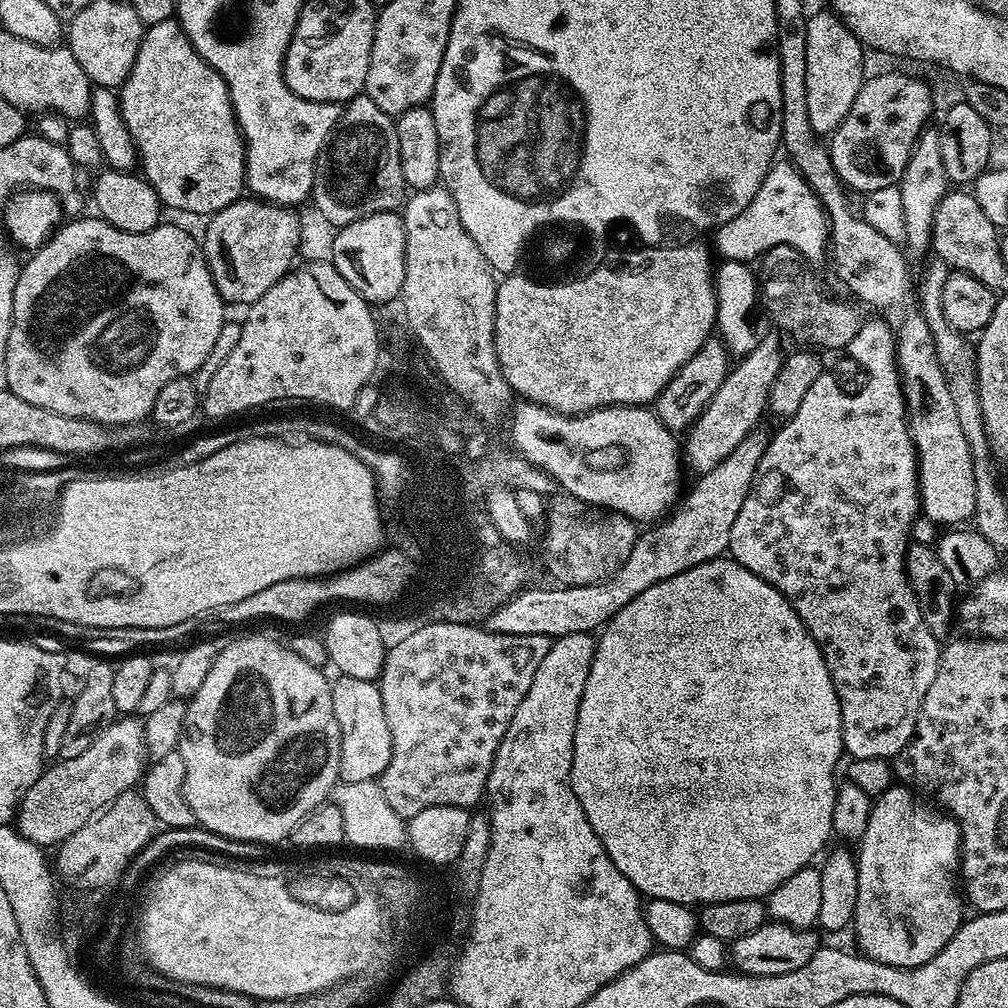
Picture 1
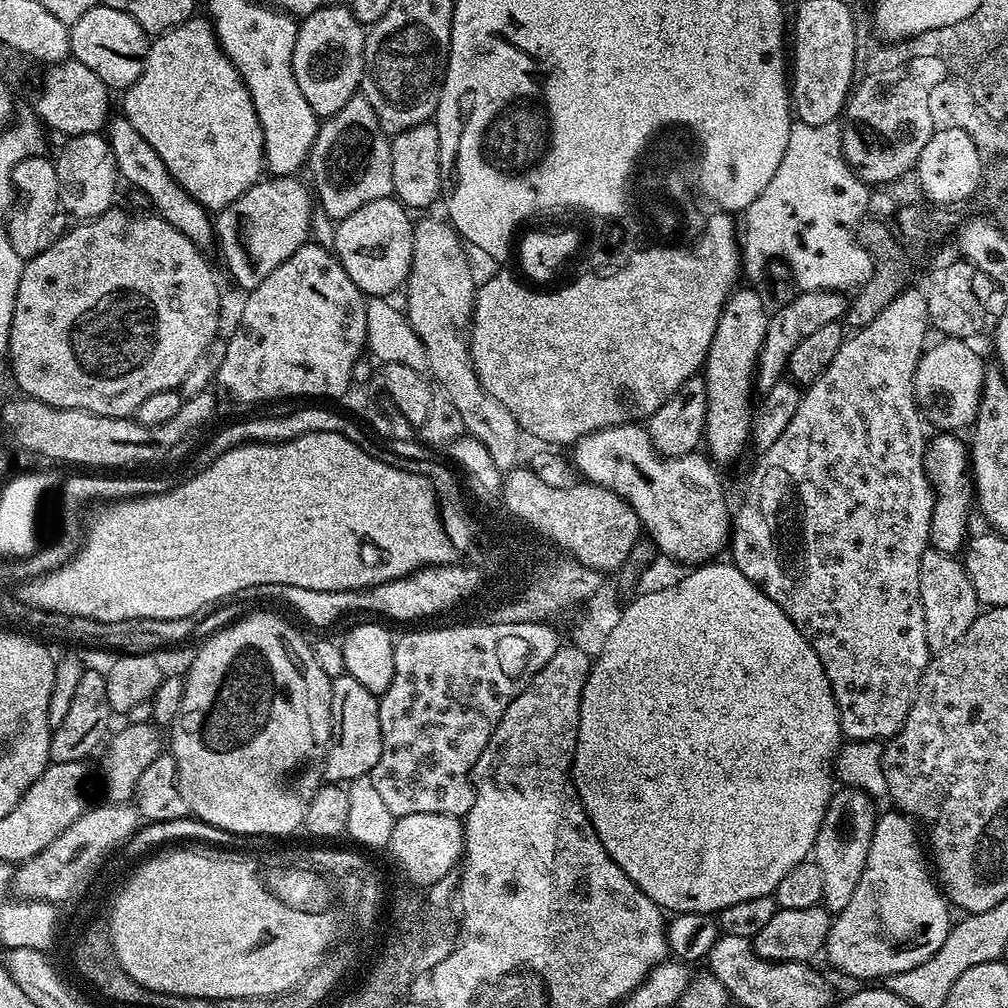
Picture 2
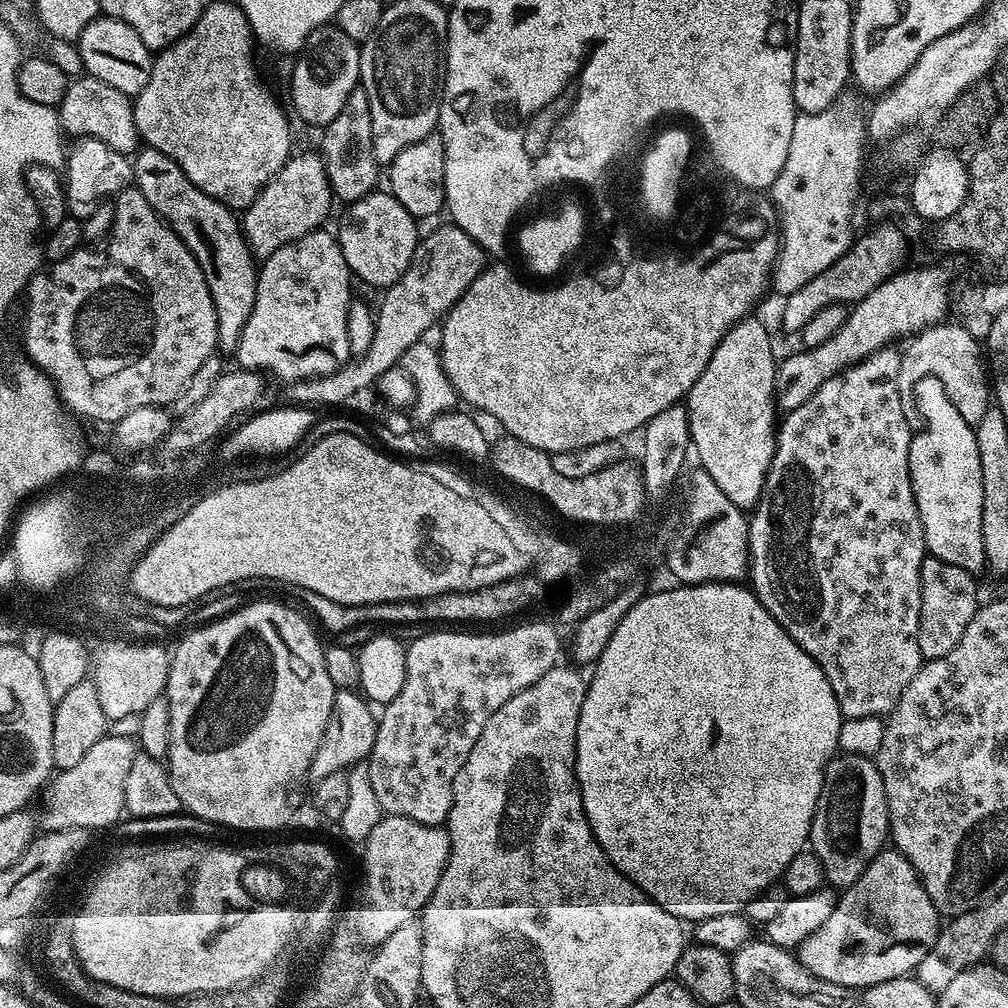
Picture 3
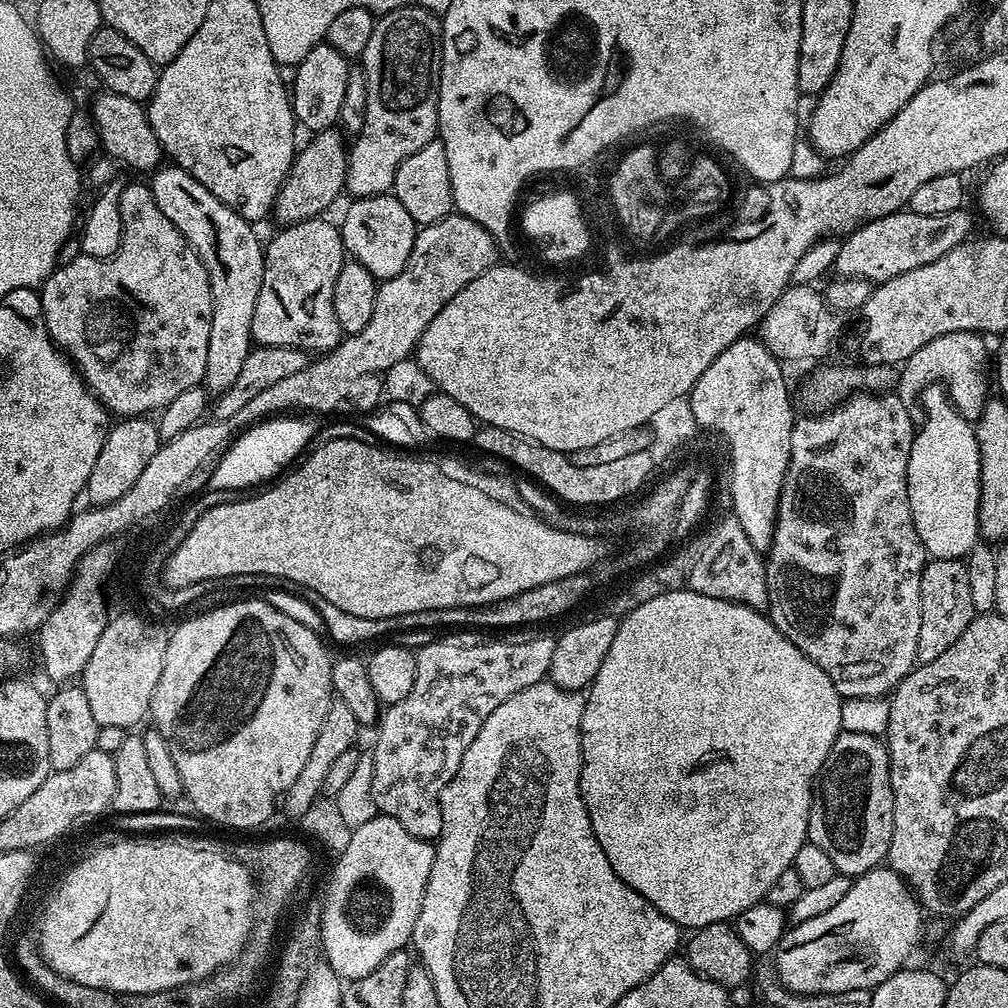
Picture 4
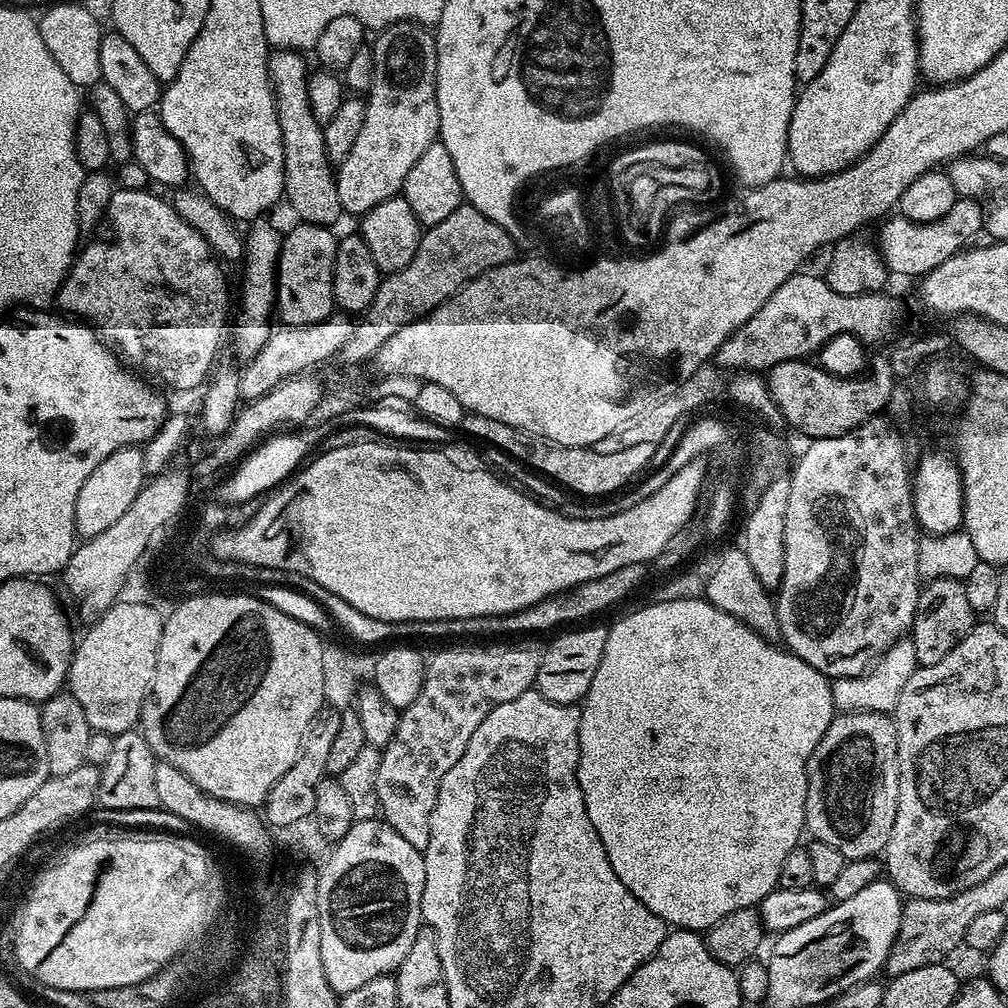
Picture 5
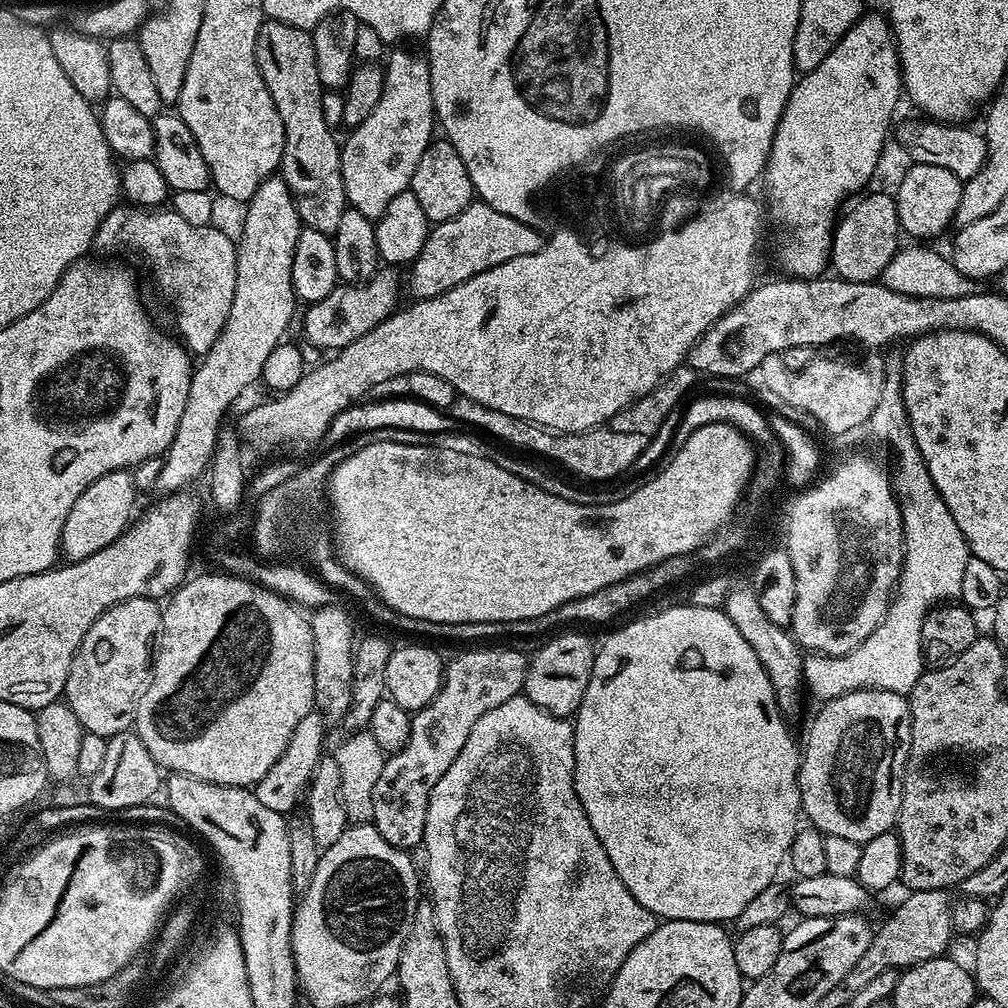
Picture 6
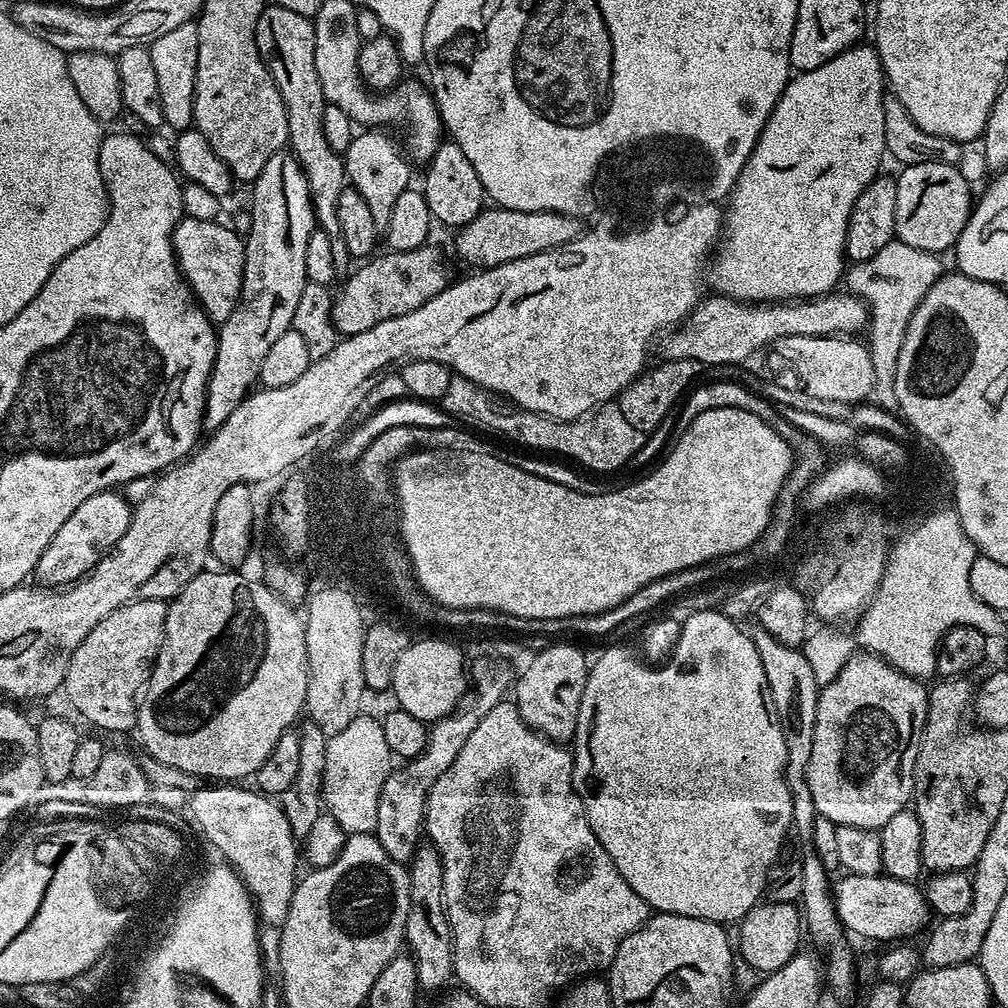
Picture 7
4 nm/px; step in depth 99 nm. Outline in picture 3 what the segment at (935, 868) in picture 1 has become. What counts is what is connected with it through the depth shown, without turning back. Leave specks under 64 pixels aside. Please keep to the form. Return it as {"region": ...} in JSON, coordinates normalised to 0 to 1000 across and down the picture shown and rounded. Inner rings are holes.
{"region":[[[881,839],[861,856],[857,866],[842,881],[832,886],[827,907],[823,907],[817,918],[812,919],[812,923],[794,937],[792,947],[795,956],[812,970],[831,974],[831,978],[856,982],[908,965],[911,954],[923,946],[923,938],[927,938],[934,920],[934,906],[930,905],[927,895],[923,895],[923,887],[919,887],[914,879],[913,868],[895,846]]]}

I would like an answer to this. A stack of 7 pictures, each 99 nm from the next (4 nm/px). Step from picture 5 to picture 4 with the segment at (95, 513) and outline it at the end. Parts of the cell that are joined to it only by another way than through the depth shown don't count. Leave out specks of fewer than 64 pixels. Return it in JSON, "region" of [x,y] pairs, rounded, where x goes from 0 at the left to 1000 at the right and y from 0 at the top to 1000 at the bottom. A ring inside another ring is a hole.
{"region":[[[123,415],[112,420],[107,426],[107,433],[103,436],[101,446],[93,458],[93,466],[89,466],[85,492],[88,492],[92,501],[109,500],[121,494],[137,473],[141,466],[145,466],[145,458],[153,454],[153,450],[160,442],[159,426],[147,415]]]}

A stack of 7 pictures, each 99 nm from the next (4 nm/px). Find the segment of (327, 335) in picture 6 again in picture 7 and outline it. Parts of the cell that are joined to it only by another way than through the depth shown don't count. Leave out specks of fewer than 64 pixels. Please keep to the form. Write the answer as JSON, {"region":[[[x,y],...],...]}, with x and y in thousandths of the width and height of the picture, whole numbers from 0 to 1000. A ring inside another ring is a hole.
{"region":[[[429,245],[402,250],[385,248],[382,254],[373,252],[358,261],[361,263],[354,270],[346,269],[343,274],[345,279],[338,284],[337,291],[332,291],[329,300],[329,322],[334,330],[344,335],[359,327],[367,327],[367,323],[375,323],[375,319],[383,319],[383,315],[407,312],[444,285],[444,262],[439,252]]]}

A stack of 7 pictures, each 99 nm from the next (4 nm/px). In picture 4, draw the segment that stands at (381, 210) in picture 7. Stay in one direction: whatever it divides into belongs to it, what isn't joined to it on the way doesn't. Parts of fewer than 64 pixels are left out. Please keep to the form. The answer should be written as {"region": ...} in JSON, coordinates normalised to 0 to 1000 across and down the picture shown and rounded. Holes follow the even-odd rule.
{"region":[[[396,8],[390,12],[382,12],[374,19],[371,26],[371,34],[367,34],[367,42],[363,42],[363,50],[359,57],[359,66],[363,73],[363,85],[365,92],[363,93],[363,121],[359,125],[359,129],[352,136],[353,144],[350,142],[345,151],[345,168],[343,169],[343,181],[341,182],[344,193],[349,196],[359,194],[380,194],[389,190],[389,182],[395,173],[395,165],[399,165],[399,161],[403,161],[403,157],[407,157],[407,153],[411,153],[411,149],[419,149],[419,145],[423,145],[423,141],[434,138],[437,122],[435,121],[435,97],[437,96],[437,85],[435,76],[437,74],[437,30],[438,20],[434,13],[425,12],[421,8]]]}

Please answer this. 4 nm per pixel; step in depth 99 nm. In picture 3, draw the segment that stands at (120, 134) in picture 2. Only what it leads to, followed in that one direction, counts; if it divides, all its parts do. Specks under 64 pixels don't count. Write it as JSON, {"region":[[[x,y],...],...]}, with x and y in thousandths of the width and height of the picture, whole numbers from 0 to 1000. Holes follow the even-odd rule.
{"region":[[[140,146],[130,156],[130,163],[133,186],[175,229],[177,236],[181,236],[204,276],[208,296],[212,296],[212,312],[216,312],[217,348],[233,350],[240,333],[240,323],[244,323],[244,315],[248,315],[248,308],[252,308],[256,273],[255,259],[242,236],[242,227],[235,211],[208,192],[196,188],[196,185],[181,173],[177,161],[157,149]]]}

